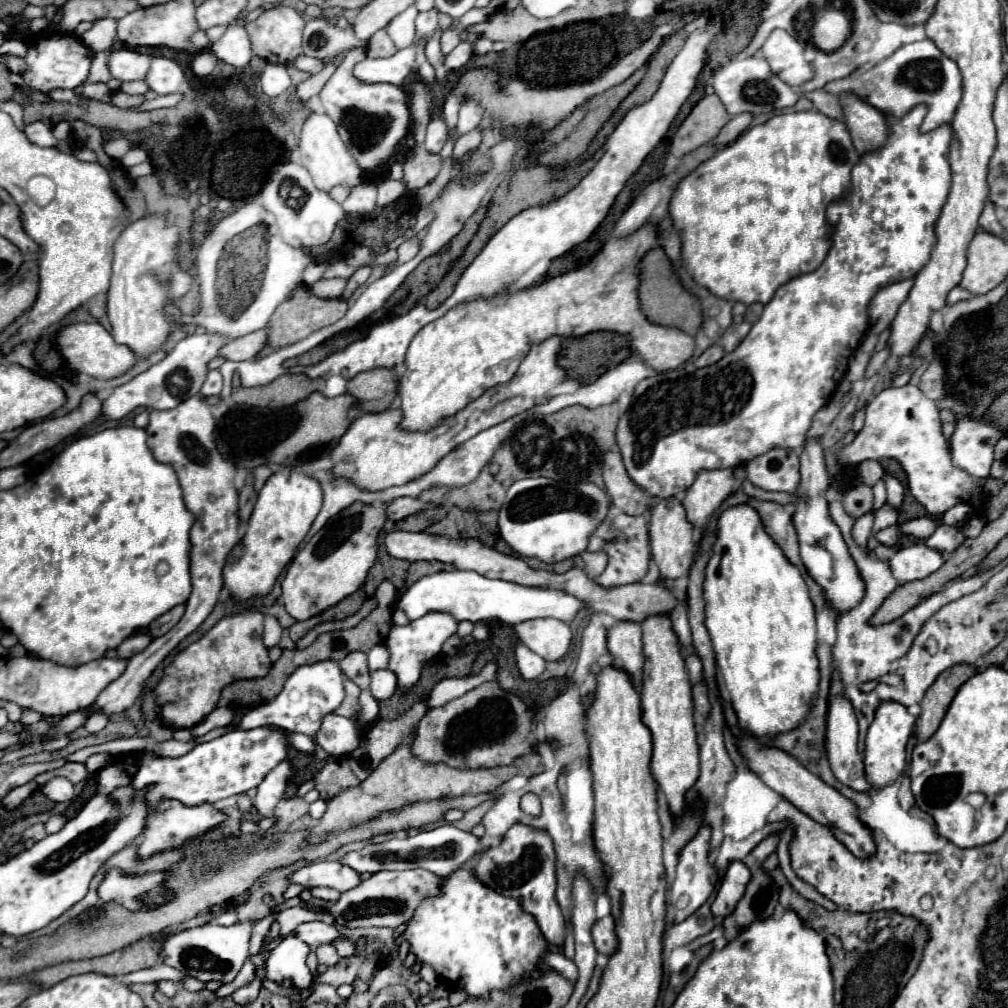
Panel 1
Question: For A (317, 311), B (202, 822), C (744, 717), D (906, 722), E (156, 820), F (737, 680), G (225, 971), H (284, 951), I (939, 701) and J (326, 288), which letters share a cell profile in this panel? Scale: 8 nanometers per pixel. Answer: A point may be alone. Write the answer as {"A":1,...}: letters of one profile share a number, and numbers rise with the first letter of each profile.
{"A":1,"B":2,"C":3,"D":4,"E":2,"F":3,"G":5,"H":6,"I":7,"J":8}

